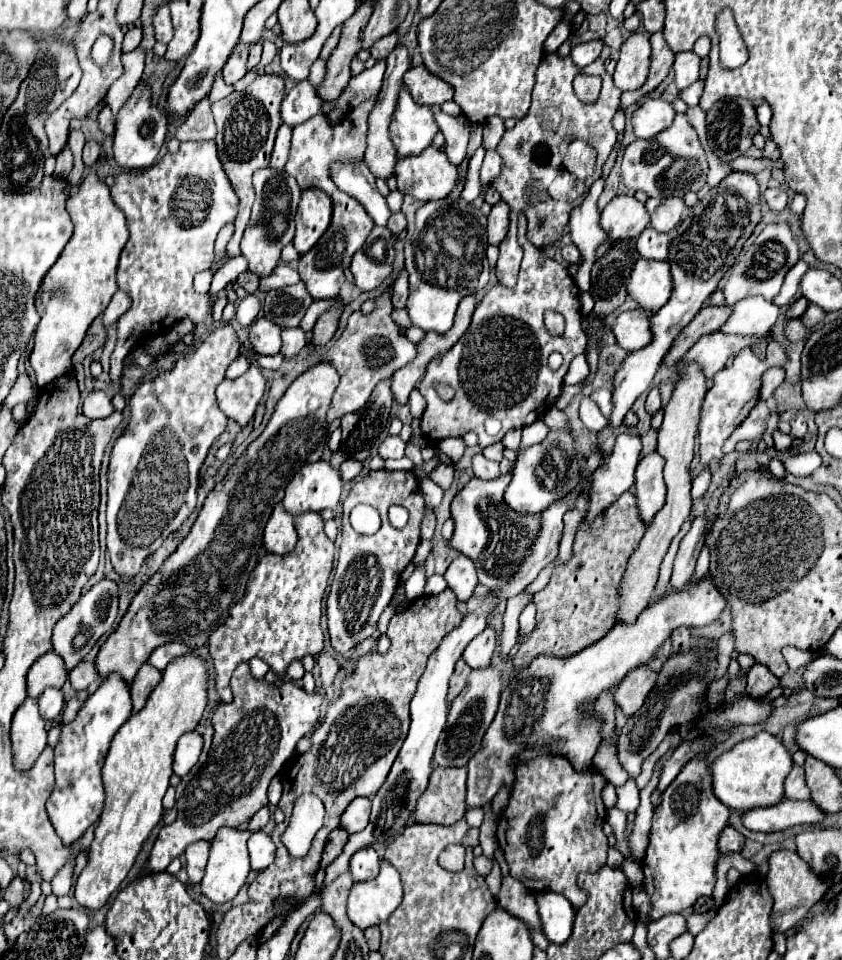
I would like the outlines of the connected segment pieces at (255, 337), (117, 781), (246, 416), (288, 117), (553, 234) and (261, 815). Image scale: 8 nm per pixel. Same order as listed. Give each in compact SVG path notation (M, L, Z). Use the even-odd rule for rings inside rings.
M257 318L253 326L249 326L249 342L255 354L275 356L281 350L281 328L267 318Z
M189 652L181 658L175 658L163 670L163 680L151 692L145 708L133 714L119 728L103 766L103 814L95 826L95 840L89 848L87 866L83 868L75 884L75 900L81 908L103 908L135 864L143 842L161 820L161 800L165 796L165 790L169 788L169 778L173 774L171 764L175 744L185 732L195 730L203 716L205 704L207 666L199 656Z
M253 364L243 376L225 380L217 388L219 408L227 414L227 418L235 420L241 428L245 428L253 420L255 406L259 404L265 392L265 378L261 370Z
M303 80L303 82L295 84L289 90L289 94L283 98L281 118L289 126L303 124L305 120L309 120L321 112L321 104L323 104L323 100L317 96L315 88L307 80Z
M557 52L545 54L539 68L537 68L537 82L533 88L533 102L529 108L529 114L515 124L513 130L507 130L497 146L499 156L503 158L503 170L501 176L493 182L501 198L509 204L511 208L511 224L505 240L499 244L499 260L497 260L497 278L503 286L515 288L517 282L517 272L521 264L521 246L517 244L517 232L515 232L515 222L521 212L527 216L527 238L539 248L551 246L555 240L561 238L563 228L569 222L571 210L583 200L577 198L573 202L557 202L549 196L545 176L547 172L551 174L553 164L559 160L559 146L565 140L575 140L575 138L585 138L595 150L597 150L597 164L603 164L613 150L617 142L617 134L613 130L613 116L617 112L621 92L613 86L611 74L607 74L603 60L595 60L593 64L579 68L573 64L569 56L559 56ZM577 74L599 74L603 78L603 90L601 96L595 104L583 104L575 92L573 92L573 78Z
M261 808L261 810L249 820L247 830L249 830L249 832L257 832L257 830L261 830L261 828L267 824L267 820L269 820L269 810L267 810L267 808Z

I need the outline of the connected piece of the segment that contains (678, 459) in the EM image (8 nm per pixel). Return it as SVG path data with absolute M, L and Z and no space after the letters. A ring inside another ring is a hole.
M693 364L687 366L687 370L679 376L677 388L671 396L671 402L665 410L665 418L663 418L663 424L661 424L661 430L659 430L657 452L667 462L665 464L667 502L655 514L653 524L647 528L641 544L637 546L637 550L631 554L631 558L627 562L623 582L619 584L619 610L615 614L615 622L631 624L649 606L655 584L657 584L657 578L659 578L661 560L667 554L671 540L677 536L683 522L689 518L689 512L691 512L691 472L689 472L689 464L693 460L693 446L695 446L693 442L695 442L695 434L697 434L699 410L701 410L701 402L703 402L705 392L707 392L707 388L705 388L703 372L699 370L699 366L693 366Z

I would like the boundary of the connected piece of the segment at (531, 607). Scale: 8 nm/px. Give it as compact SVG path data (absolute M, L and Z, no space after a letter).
M529 602L529 604L525 606L525 610L521 612L519 624L521 624L519 634L523 634L523 636L525 636L525 632L527 632L527 634L529 634L529 632L533 632L533 628L535 628L535 604L533 604L533 602Z

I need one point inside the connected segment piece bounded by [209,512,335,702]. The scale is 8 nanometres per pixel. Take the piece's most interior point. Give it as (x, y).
(277, 620)

